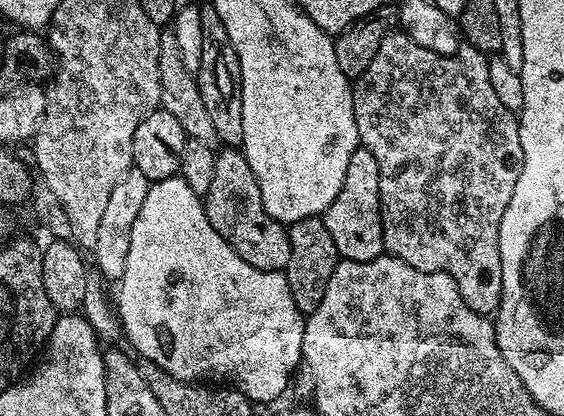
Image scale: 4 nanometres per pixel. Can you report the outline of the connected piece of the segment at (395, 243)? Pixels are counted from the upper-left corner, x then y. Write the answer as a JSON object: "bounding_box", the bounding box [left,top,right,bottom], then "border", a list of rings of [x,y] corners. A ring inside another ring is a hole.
{"bounding_box":[353,30,523,317],"border":[[[394,30],[379,42],[379,50],[375,54],[371,66],[363,75],[356,77],[353,84],[353,105],[355,106],[355,126],[359,130],[360,147],[371,150],[379,162],[379,194],[381,195],[381,221],[383,222],[383,239],[385,252],[390,256],[398,256],[407,266],[415,266],[415,270],[424,272],[446,272],[459,286],[459,294],[463,294],[463,302],[471,306],[481,316],[492,317],[501,305],[503,290],[503,262],[499,258],[499,226],[503,222],[503,210],[507,210],[507,202],[511,202],[511,194],[515,194],[515,182],[519,182],[519,174],[523,170],[523,142],[519,142],[519,120],[515,112],[503,106],[491,86],[488,73],[486,53],[479,48],[462,46],[454,56],[435,54],[435,50],[423,50],[409,36],[400,30]]]}

